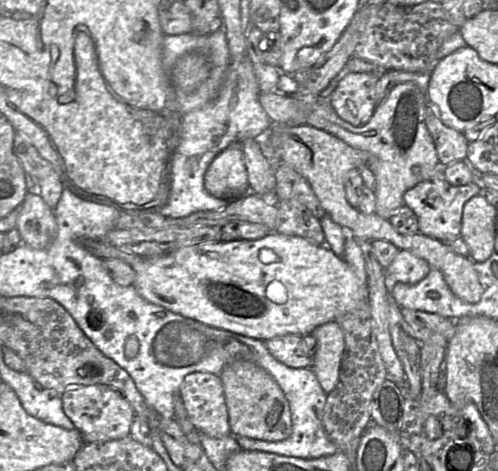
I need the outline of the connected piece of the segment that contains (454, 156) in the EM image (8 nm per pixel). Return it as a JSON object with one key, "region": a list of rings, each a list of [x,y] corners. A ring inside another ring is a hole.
{"region":[[[431,103],[426,105],[425,124],[442,165],[447,166],[456,161],[465,161],[469,142],[462,132],[446,126],[442,122],[438,111]]]}

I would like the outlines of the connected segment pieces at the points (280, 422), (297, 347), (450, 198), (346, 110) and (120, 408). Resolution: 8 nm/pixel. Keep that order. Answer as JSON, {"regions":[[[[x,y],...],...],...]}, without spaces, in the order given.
{"regions":[[[[238,359],[224,368],[220,379],[232,435],[270,442],[282,441],[290,436],[292,425],[289,403],[277,382],[266,370],[252,361]]],[[[287,334],[264,341],[268,351],[291,368],[311,368],[313,359],[306,354],[303,336]]],[[[437,171],[429,180],[407,190],[403,195],[403,202],[416,214],[420,233],[445,242],[460,236],[464,204],[481,194],[482,188],[476,179],[463,186],[453,186],[445,179],[442,171]]],[[[369,72],[346,74],[329,97],[329,103],[338,117],[353,126],[366,124],[376,108],[378,80],[378,74]]],[[[103,384],[73,387],[61,393],[61,400],[65,415],[86,443],[103,443],[130,436],[135,412],[125,397],[114,388]]]]}

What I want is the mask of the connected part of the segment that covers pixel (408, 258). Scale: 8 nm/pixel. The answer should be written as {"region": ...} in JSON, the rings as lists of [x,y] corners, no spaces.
{"region":[[[400,250],[391,264],[385,268],[387,291],[391,292],[394,284],[401,282],[416,284],[424,279],[431,267],[426,260],[407,250]]]}

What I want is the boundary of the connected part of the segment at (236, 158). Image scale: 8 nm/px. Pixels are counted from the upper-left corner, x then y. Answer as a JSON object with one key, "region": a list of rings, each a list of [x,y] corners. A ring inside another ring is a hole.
{"region":[[[242,142],[232,143],[212,161],[204,184],[209,194],[226,201],[250,193]]]}

